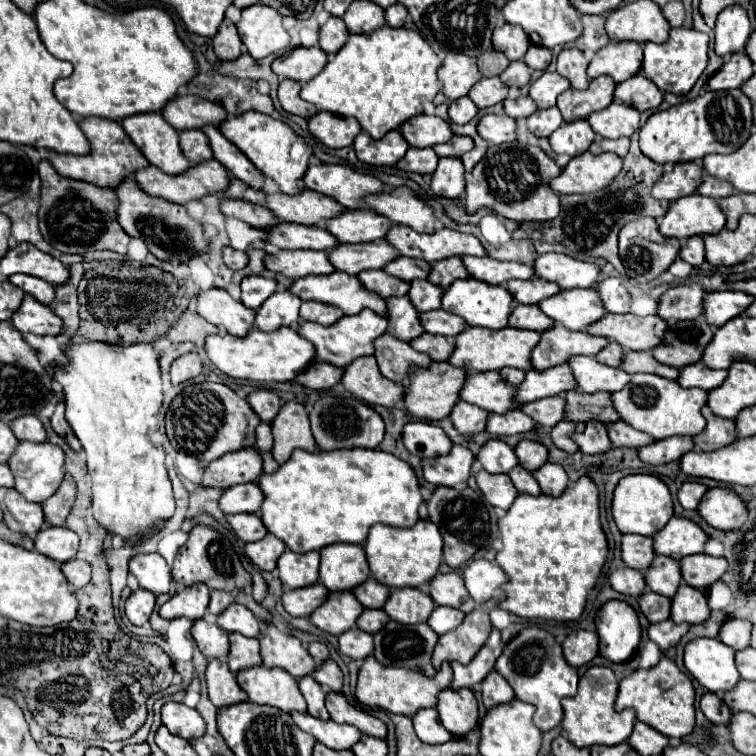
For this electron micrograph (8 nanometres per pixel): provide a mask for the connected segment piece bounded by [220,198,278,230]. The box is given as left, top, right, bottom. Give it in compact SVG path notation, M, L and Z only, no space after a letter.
M224 198L222 204L220 204L220 210L222 214L226 216L236 216L238 220L254 226L254 228L268 228L272 224L278 224L276 216L272 216L272 212L264 206L258 206L258 204L252 204L252 202L246 202L246 200L236 200L236 198Z

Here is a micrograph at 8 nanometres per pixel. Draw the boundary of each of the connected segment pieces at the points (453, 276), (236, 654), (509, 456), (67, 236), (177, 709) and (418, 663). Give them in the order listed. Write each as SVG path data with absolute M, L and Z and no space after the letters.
M452 256L448 260L438 260L436 264L432 264L432 272L428 274L428 280L440 288L448 288L458 278L470 278L458 256Z
M230 632L230 652L228 652L228 666L232 672L240 668L250 668L262 664L260 658L260 644L256 638L246 638L238 632Z
M492 438L488 440L480 452L478 460L484 466L486 472L490 474L500 474L500 472L510 472L514 466L518 466L518 458L512 446L508 446L504 440Z
M48 160L40 162L38 174L42 180L38 210L40 230L56 250L68 254L84 254L94 250L114 250L126 254L130 236L116 220L116 192L112 188L96 188L94 184L82 180L68 180L66 176L60 176Z
M166 702L162 706L162 724L176 736L194 740L206 732L204 718L196 708L188 708L180 702Z
M390 620L374 634L374 656L384 666L404 666L426 676L436 670L430 662L438 634L428 624L398 624Z

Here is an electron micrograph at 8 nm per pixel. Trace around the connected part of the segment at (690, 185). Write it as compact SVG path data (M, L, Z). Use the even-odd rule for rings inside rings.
M680 162L670 172L664 172L662 178L654 184L652 196L656 200L678 200L690 196L702 184L702 166L696 162Z

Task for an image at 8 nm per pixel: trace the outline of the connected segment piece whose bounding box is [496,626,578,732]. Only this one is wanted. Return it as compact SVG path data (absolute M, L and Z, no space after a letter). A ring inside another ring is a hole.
M528 626L520 630L504 646L500 658L496 660L496 670L512 686L518 700L536 706L534 724L542 732L548 732L562 722L562 704L560 704L562 698L576 696L576 686L578 686L576 668L572 668L564 660L560 652L560 642L548 630L538 628L538 626Z

